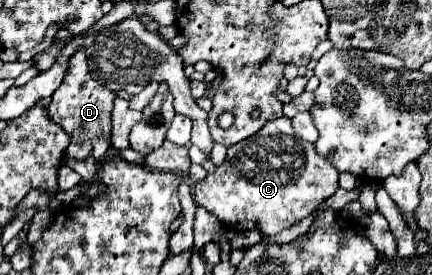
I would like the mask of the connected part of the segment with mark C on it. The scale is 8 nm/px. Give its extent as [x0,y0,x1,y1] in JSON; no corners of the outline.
[195,117,339,235]

